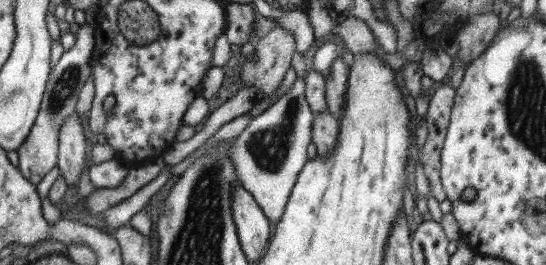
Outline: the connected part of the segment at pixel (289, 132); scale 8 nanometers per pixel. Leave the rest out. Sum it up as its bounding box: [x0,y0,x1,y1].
[228,77,314,226]

